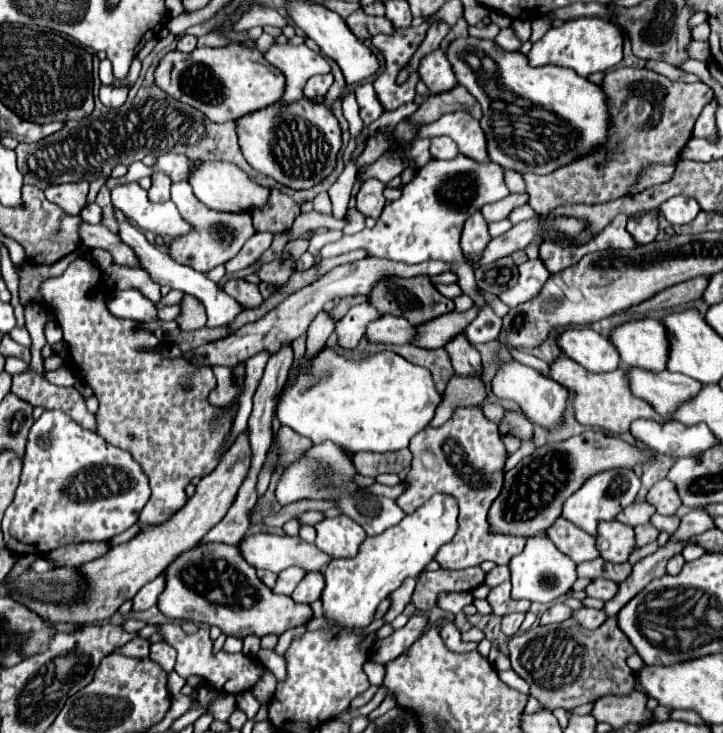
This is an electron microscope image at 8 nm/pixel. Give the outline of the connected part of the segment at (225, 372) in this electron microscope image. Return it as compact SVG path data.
M217 365L213 367L215 379L217 379L217 387L209 393L207 401L215 407L221 407L225 403L229 403L229 399L233 399L233 395L237 395L237 391L233 391L233 375L229 375L229 367Z

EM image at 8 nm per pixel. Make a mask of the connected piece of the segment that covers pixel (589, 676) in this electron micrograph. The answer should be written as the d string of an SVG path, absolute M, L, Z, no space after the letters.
M615 615L607 617L607 621L599 629L589 631L589 635L587 629L583 629L579 623L573 623L571 619L553 625L531 627L529 631L515 635L509 641L509 653L511 653L511 667L519 677L523 677L529 683L531 697L535 697L545 709L551 711L557 707L569 711L577 705L593 703L603 695L629 695L635 691L635 673L625 663L625 659L635 653L635 649L629 643L627 635L619 629Z

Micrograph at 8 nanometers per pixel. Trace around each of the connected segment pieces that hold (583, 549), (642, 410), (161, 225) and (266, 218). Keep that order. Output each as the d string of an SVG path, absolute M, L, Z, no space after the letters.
M565 517L555 519L555 523L547 529L547 537L575 563L599 557L595 549L595 539Z
M557 359L551 365L551 377L557 383L561 383L563 387L573 389L577 393L573 399L575 417L579 423L583 423L587 427L599 427L613 435L619 435L619 433L627 433L635 419L651 419L657 423L665 421L665 419L661 419L661 415L657 415L657 411L647 401L643 401L631 393L629 373L623 367L619 367L613 373L589 373L585 367L581 367L579 363L575 363L571 359Z
M137 183L121 185L111 191L111 201L141 229L155 235L181 237L193 231L193 227L179 215L173 201L149 203L147 191Z
M271 189L271 199L269 199L269 207L263 207L263 211L257 211L253 215L253 227L257 231L269 231L269 233L281 233L287 231L293 221L299 215L299 205L283 195L277 189Z

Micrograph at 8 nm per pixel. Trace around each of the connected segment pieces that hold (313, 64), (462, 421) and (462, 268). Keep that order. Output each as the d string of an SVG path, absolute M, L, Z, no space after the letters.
M273 43L263 53L263 57L287 77L287 87L283 95L285 105L297 103L303 97L303 87L309 77L331 71L325 57L321 53L313 53L305 45Z
M455 411L453 417L437 429L423 429L411 439L409 445L413 453L411 471L407 475L409 489L397 499L397 505L411 513L421 507L431 495L449 493L459 501L459 531L455 537L439 549L435 559L443 569L465 569L471 565L481 565L483 561L495 561L497 565L507 565L517 551L525 545L521 537L509 535L489 535L487 533L487 511L489 503L499 495L503 485L503 465L505 447L501 447L501 437L497 425L489 423L477 411Z
M459 153L453 159L429 159L423 167L415 171L413 179L403 187L401 197L385 205L373 229L363 229L355 235L343 235L339 241L327 243L317 257L305 251L297 261L297 271L311 269L317 259L337 257L341 253L349 253L355 249L365 249L369 257L383 257L383 259L401 261L401 263L423 263L429 259L439 259L447 263L455 275L459 275L463 293L469 295L473 299L473 305L479 309L473 323L469 323L469 327L465 329L467 339L473 345L495 341L499 335L501 319L495 317L489 301L483 297L481 287L475 281L475 271L473 267L469 267L459 247L459 241L461 241L461 231L465 221L475 211L479 211L487 203L501 201L509 195L509 189L503 177L505 177L503 167L497 167L493 161L479 163L477 159L467 157L463 153Z

